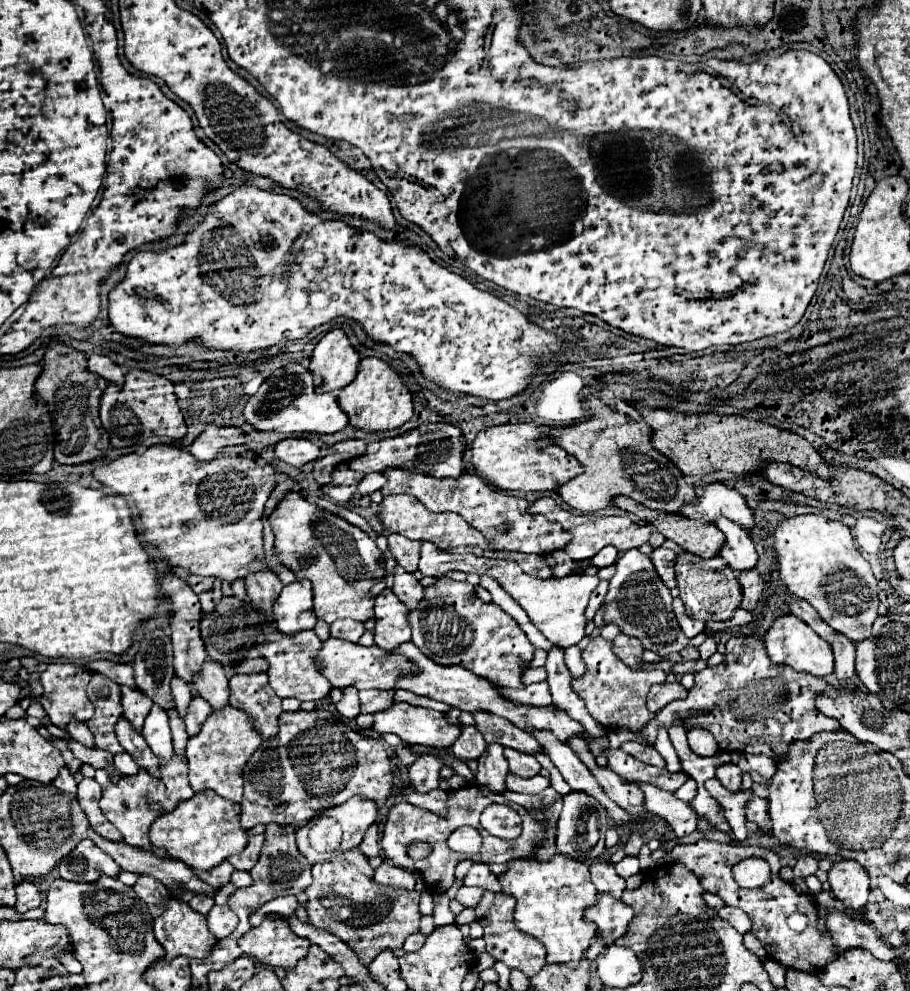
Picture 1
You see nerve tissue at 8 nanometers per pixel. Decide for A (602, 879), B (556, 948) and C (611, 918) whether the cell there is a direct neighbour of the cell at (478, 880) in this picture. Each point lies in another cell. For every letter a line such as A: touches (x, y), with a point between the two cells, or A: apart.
A: apart
B: touches (499, 884)
C: apart

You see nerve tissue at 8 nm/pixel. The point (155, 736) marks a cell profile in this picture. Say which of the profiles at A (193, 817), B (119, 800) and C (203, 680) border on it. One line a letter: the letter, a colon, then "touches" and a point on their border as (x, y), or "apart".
A: apart
B: touches (167, 760)
C: apart

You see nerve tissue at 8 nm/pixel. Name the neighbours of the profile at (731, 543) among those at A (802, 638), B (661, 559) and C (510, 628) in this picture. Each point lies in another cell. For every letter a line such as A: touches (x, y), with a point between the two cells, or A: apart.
A: apart
B: apart
C: apart

